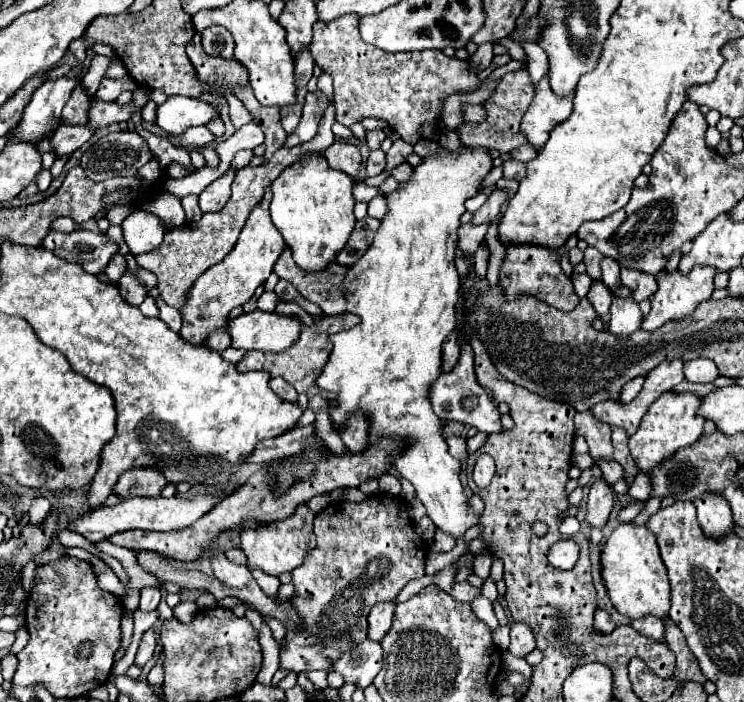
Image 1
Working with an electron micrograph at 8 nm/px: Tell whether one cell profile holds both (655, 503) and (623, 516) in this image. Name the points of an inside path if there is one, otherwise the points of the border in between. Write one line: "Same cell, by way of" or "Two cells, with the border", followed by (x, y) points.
Two cells, with the border (631, 522), (643, 510), (644, 502)

